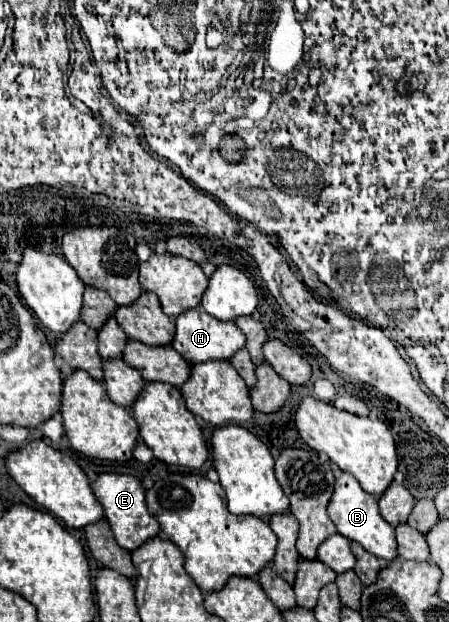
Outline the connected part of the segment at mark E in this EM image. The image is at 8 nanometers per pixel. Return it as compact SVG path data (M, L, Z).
M100 474L98 480L92 484L92 488L94 488L94 494L98 496L100 504L104 506L106 520L110 522L118 544L124 550L132 552L132 550L140 548L144 542L148 542L160 534L160 524L146 508L146 490L138 478L128 476L128 474Z

